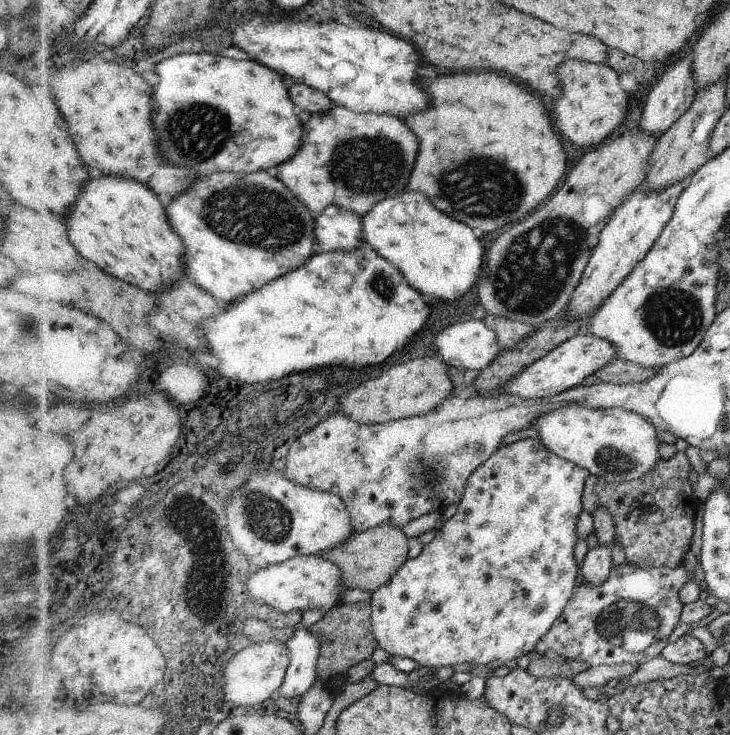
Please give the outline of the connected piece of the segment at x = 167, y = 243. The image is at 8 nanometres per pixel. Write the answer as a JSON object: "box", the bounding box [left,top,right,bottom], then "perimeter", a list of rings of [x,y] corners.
{"box":[64,175,187,293],"perimeter":[[[104,175],[84,190],[76,208],[64,219],[70,220],[70,240],[87,259],[106,272],[151,293],[161,293],[174,287],[187,272],[187,246],[181,234],[172,226],[167,202],[146,183],[120,175]]]}

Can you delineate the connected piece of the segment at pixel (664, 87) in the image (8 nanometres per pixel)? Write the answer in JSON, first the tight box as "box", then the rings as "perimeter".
{"box":[641,60,696,140],"perimeter":[[[682,60],[671,65],[667,66],[661,78],[652,84],[641,115],[641,132],[653,136],[656,140],[676,124],[677,120],[688,112],[690,105],[696,100],[696,80],[694,80],[692,62]]]}

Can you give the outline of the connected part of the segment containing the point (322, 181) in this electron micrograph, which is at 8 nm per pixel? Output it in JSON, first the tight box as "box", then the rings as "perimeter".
{"box":[278,105,418,217],"perimeter":[[[336,105],[325,113],[307,116],[307,120],[305,144],[294,157],[278,168],[278,176],[309,207],[315,217],[319,217],[330,205],[344,207],[357,215],[363,215],[377,202],[406,191],[404,188],[414,170],[418,154],[418,138],[402,120],[386,113],[358,113],[348,107]]]}

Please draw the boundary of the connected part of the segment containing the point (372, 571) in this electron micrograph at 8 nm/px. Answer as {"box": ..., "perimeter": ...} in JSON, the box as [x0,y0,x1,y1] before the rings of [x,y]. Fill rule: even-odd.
{"box":[320,524,409,593],"perimeter":[[[383,524],[373,529],[355,532],[346,543],[320,556],[341,567],[344,588],[373,593],[381,586],[389,584],[397,570],[408,560],[408,552],[409,538],[404,535],[402,529]]]}

